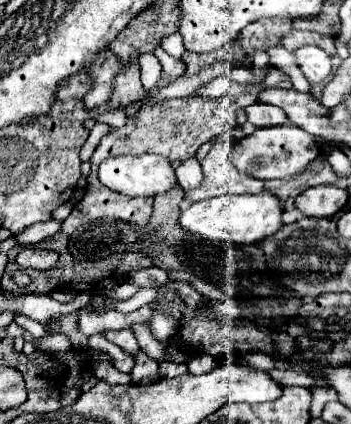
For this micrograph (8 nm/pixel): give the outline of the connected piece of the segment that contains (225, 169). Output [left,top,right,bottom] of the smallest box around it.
[185,144,253,200]

